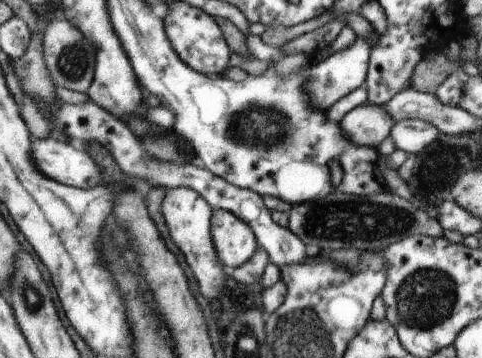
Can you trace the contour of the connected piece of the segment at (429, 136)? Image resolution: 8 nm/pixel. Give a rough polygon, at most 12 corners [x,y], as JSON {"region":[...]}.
{"region":[[421,119],[392,125],[394,149],[408,155],[432,143],[438,131]]}

